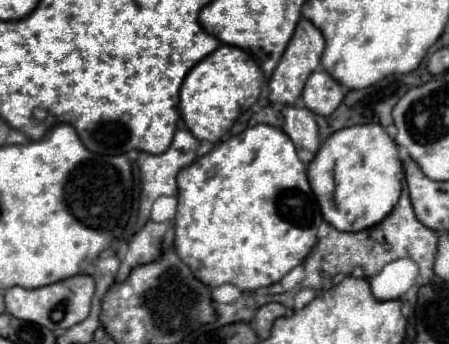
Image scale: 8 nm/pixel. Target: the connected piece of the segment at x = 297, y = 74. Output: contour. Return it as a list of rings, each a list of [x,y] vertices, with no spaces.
[[[300,19],[284,55],[282,55],[282,61],[278,63],[278,67],[274,69],[272,73],[272,79],[270,79],[270,101],[272,103],[282,103],[282,105],[294,105],[294,101],[302,95],[302,89],[304,89],[304,83],[308,79],[308,75],[318,69],[320,65],[320,57],[322,57],[322,51],[324,51],[324,37],[322,33],[308,21],[308,19]]]

